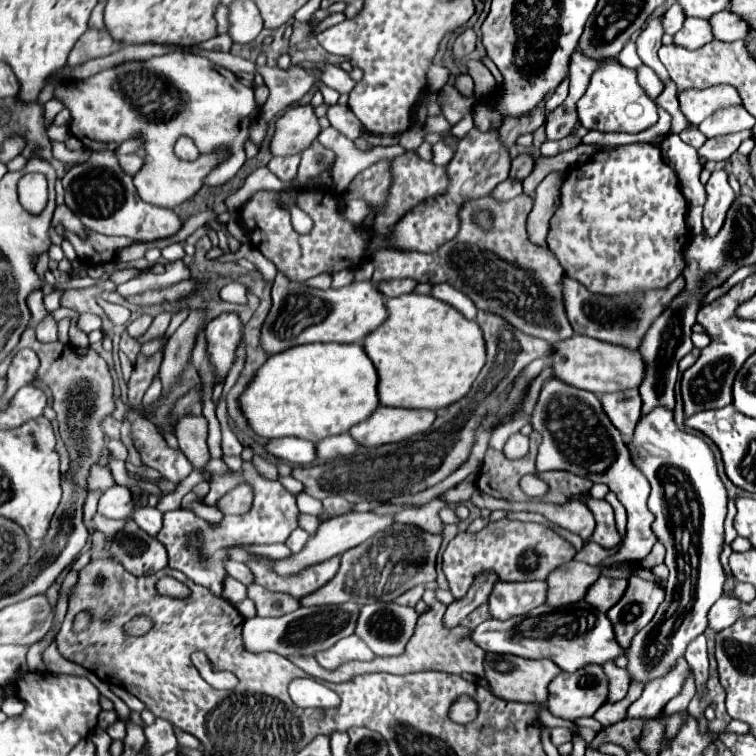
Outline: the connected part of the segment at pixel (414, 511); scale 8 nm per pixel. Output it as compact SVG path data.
M432 500L424 506L418 506L418 508L406 508L406 510L400 510L394 514L394 520L396 522L402 522L402 524L416 524L416 526L422 526L422 530L428 530L428 532L434 532L434 534L440 534L444 524L438 516L438 512L446 506L446 502L442 500Z

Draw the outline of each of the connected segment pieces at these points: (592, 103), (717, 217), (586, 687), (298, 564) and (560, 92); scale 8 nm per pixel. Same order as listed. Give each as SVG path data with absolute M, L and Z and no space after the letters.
M616 60L606 62L592 74L586 94L578 100L578 118L586 130L598 132L640 132L658 120L658 108L652 98L638 86L636 70L620 66Z
M724 170L712 172L706 184L706 194L708 196L704 204L704 236L716 236L724 222L724 214L732 204L732 198L736 198L728 184L728 174Z
M584 666L572 674L560 672L548 684L546 708L550 714L576 720L582 716L594 716L594 712L606 702L606 676L602 666Z
M350 512L350 514L344 514L344 516L330 518L330 520L326 520L326 522L320 524L318 532L308 540L308 544L306 544L300 552L296 552L296 554L292 554L292 556L288 556L288 558L282 558L282 560L270 560L270 568L272 568L278 576L282 576L282 578L296 576L296 574L300 574L302 570L306 570L306 568L310 568L310 566L316 566L316 564L320 564L320 562L332 558L332 556L344 554L346 550L350 550L350 548L358 546L360 542L368 540L372 534L376 534L376 532L388 528L392 522L394 522L394 520L392 520L390 514L378 516L378 514L372 514L372 512Z
M566 78L566 80L562 81L560 86L556 88L556 92L546 100L546 112L552 112L554 108L558 108L564 100L566 100L566 97L568 96L569 92L569 79Z

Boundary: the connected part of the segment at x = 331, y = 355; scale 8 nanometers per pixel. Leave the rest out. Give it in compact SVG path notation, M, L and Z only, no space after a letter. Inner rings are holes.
M308 344L286 350L284 354L270 356L252 376L250 384L238 398L238 406L248 422L248 426L260 438L304 438L310 442L320 442L334 434L348 432L360 420L366 420L378 408L378 394L376 394L378 374L374 364L364 354L362 344Z

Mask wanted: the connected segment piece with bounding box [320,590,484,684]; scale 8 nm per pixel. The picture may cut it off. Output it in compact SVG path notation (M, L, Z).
M428 590L424 594L424 600L428 600L430 604L430 612L422 614L418 618L414 636L410 638L406 652L402 654L402 658L374 658L370 662L346 662L344 666L340 666L340 670L328 672L324 670L320 674L320 680L324 682L332 682L332 684L340 684L340 682L348 682L360 674L372 674L372 672L388 672L388 674L412 674L412 672L424 672L424 670L440 670L440 672L452 672L452 674L460 674L460 672L470 672L474 676L482 676L482 660L484 660L484 650L480 650L480 646L476 646L470 638L470 628L466 626L454 626L454 628L446 628L442 622L442 616L446 612L446 606L440 604L438 600L432 598L432 590Z

